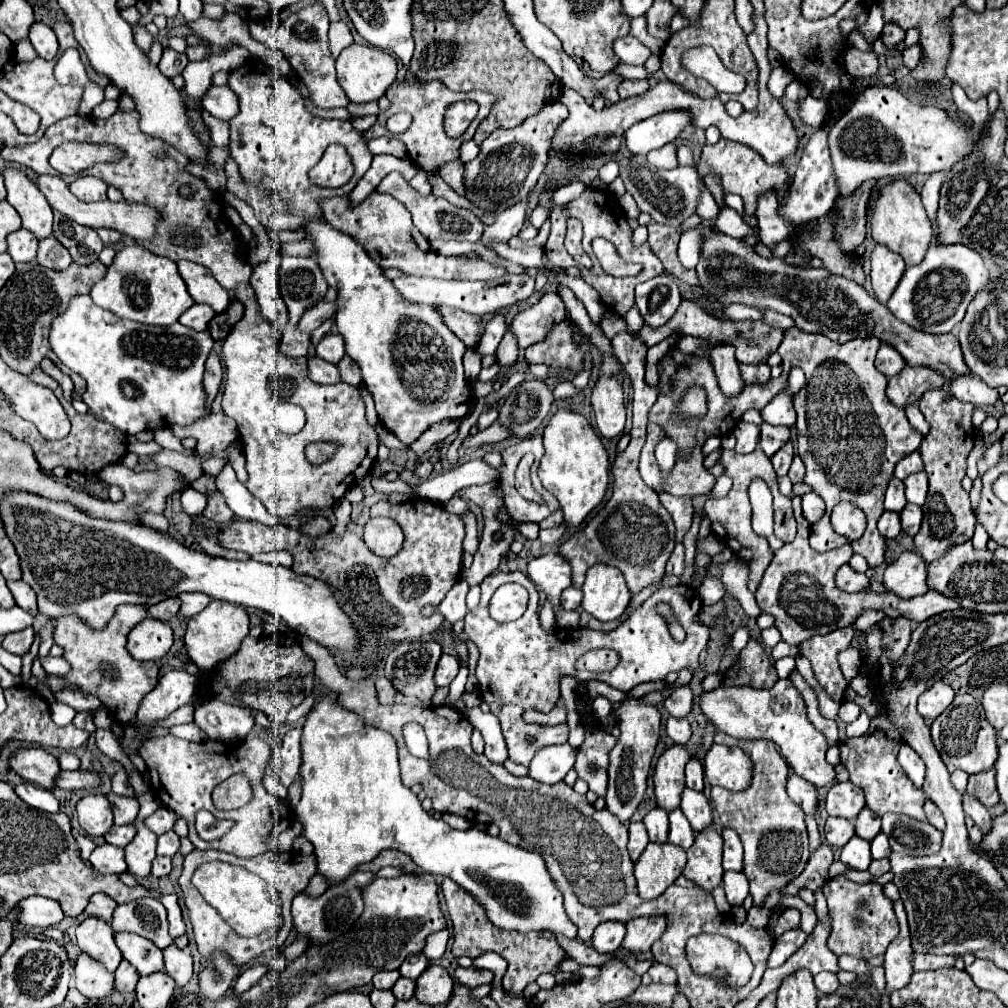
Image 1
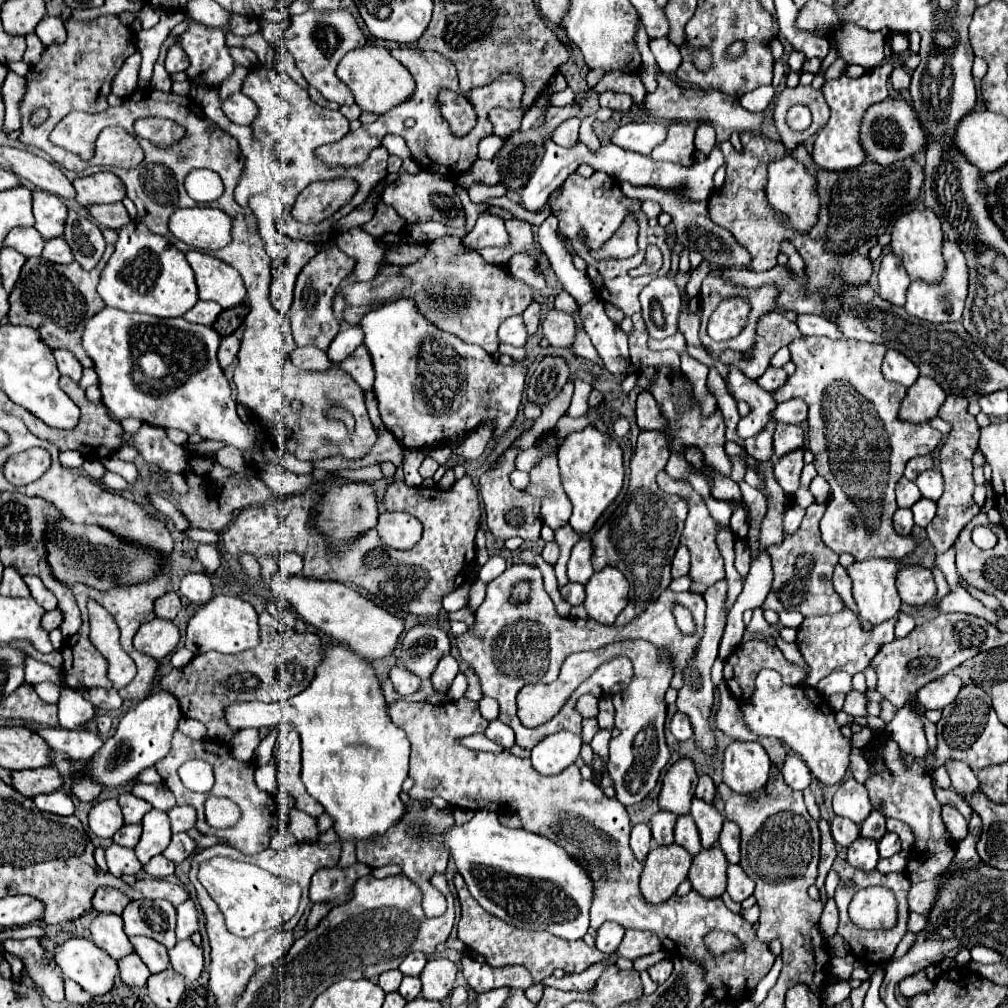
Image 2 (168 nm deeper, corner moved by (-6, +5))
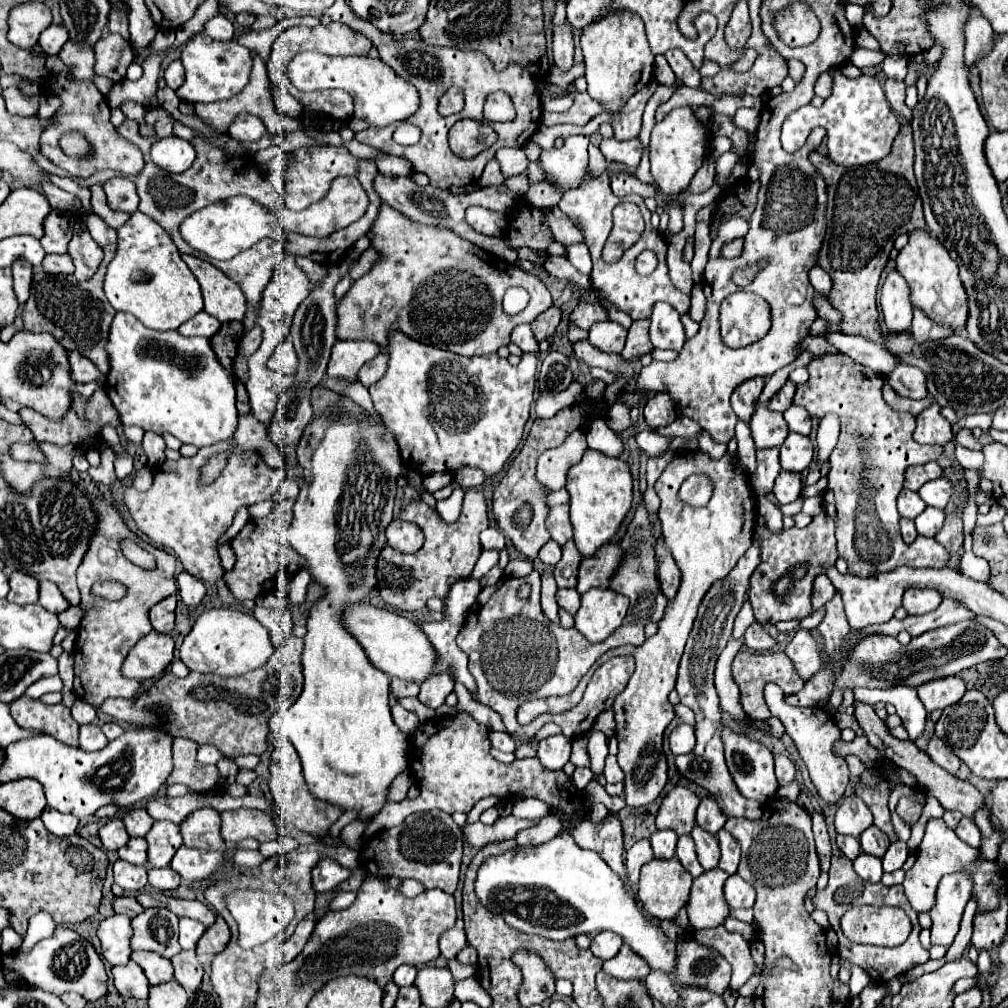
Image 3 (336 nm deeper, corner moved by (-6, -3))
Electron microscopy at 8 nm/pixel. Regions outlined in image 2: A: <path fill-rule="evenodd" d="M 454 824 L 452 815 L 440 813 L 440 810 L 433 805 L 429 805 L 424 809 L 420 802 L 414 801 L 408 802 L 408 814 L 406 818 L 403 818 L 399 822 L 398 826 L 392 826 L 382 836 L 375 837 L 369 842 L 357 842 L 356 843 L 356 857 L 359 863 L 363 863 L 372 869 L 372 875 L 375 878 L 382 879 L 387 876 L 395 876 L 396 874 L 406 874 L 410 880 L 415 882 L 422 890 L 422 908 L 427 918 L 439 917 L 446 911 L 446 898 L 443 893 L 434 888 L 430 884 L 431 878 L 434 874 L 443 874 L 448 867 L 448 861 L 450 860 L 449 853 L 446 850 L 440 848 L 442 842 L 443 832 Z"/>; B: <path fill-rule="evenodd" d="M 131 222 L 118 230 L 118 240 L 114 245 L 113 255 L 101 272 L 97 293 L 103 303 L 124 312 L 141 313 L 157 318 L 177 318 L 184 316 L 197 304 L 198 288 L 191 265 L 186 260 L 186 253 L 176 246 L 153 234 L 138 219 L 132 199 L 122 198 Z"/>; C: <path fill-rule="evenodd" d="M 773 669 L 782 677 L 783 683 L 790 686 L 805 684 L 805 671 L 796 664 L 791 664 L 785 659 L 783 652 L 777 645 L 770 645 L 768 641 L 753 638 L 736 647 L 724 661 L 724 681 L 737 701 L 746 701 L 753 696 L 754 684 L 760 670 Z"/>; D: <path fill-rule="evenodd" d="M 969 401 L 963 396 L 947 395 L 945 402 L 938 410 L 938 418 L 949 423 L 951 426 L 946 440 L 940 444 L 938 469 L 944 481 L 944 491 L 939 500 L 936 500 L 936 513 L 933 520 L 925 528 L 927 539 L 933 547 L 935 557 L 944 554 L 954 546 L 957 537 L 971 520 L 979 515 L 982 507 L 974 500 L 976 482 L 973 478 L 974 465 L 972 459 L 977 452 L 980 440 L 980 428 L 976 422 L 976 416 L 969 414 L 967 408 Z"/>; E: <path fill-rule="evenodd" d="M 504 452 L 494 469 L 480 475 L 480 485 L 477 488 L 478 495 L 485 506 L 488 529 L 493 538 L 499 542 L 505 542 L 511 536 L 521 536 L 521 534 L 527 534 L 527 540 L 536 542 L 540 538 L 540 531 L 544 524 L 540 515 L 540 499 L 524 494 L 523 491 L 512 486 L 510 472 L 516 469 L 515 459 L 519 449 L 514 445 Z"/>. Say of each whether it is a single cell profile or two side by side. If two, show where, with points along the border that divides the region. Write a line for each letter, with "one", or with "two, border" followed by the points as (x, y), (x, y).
A: two, border (372, 869), (387, 863), (394, 863), (402, 872)
B: one
C: one
D: one
E: one

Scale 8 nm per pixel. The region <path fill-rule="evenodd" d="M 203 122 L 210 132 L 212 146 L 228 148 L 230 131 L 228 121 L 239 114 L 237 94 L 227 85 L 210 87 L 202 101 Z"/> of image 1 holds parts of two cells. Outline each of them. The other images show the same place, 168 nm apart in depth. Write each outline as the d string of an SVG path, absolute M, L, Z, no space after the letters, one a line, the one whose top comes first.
M227 85L210 87L202 101L202 110L208 111L212 117L228 122L239 114L240 105L237 94Z
M204 110L202 113L203 122L207 124L210 132L212 146L228 148L230 142L230 131L228 122L221 122L220 119L214 118L208 111Z

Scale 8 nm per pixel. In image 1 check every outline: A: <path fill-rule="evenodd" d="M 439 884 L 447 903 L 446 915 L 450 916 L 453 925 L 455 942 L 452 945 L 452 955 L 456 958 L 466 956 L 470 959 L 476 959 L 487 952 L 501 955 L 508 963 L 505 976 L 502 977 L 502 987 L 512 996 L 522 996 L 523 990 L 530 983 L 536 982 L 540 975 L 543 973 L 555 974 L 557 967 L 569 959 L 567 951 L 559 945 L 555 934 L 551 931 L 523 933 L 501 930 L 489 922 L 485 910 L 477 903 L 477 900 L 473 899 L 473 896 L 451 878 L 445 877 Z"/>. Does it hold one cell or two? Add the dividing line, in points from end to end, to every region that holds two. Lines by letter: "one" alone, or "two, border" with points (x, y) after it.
A: one

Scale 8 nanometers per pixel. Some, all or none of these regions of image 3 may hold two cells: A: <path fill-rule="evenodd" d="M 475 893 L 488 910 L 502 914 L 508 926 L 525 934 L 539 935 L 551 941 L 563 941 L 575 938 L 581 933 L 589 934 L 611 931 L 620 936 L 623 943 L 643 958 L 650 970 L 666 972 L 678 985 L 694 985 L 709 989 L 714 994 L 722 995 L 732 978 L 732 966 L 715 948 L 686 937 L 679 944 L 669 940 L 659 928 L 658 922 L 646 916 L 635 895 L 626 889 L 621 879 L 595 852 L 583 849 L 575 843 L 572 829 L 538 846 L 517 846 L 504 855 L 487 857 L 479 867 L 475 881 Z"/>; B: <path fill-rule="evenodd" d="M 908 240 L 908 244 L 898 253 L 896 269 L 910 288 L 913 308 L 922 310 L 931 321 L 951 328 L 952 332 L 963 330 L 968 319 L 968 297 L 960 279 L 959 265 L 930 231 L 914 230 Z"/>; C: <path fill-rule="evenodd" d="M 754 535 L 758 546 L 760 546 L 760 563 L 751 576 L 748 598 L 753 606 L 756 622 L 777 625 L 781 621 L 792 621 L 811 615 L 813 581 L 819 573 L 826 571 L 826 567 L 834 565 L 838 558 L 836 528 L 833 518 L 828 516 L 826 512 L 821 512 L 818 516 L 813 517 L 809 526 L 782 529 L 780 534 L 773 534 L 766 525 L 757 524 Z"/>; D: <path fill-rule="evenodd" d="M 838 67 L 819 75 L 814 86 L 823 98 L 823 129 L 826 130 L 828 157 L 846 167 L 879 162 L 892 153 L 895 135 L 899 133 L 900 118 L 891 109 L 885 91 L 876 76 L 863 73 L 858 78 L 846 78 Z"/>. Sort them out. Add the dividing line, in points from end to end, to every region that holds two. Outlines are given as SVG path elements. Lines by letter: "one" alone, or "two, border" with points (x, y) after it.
A: two, border (678, 944), (675, 961), (673, 977)
B: one
C: one
D: two, border (829, 71), (832, 76), (832, 87), (830, 94), (824, 99)

